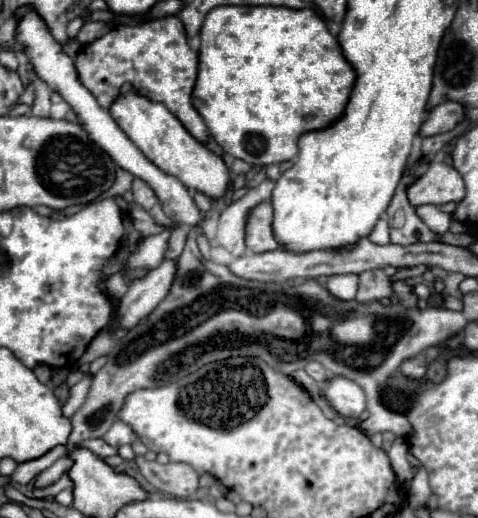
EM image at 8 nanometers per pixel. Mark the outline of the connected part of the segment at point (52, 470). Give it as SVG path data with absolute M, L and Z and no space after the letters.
M69 456L59 458L59 460L53 462L47 470L43 470L41 474L35 476L35 480L33 480L33 488L45 488L45 486L55 484L55 482L57 482L57 480L59 480L71 466L73 466L73 460L71 460Z

